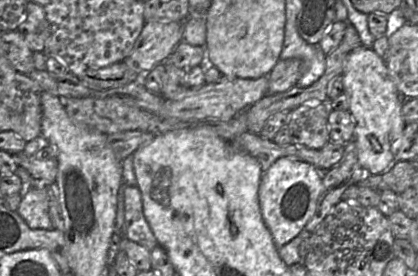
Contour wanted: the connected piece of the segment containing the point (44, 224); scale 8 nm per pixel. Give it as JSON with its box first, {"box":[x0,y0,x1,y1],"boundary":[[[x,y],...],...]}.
{"box":[16,187,53,229],"boundary":[[[31,187],[21,198],[16,209],[31,229],[53,228],[48,213],[48,188]]]}

